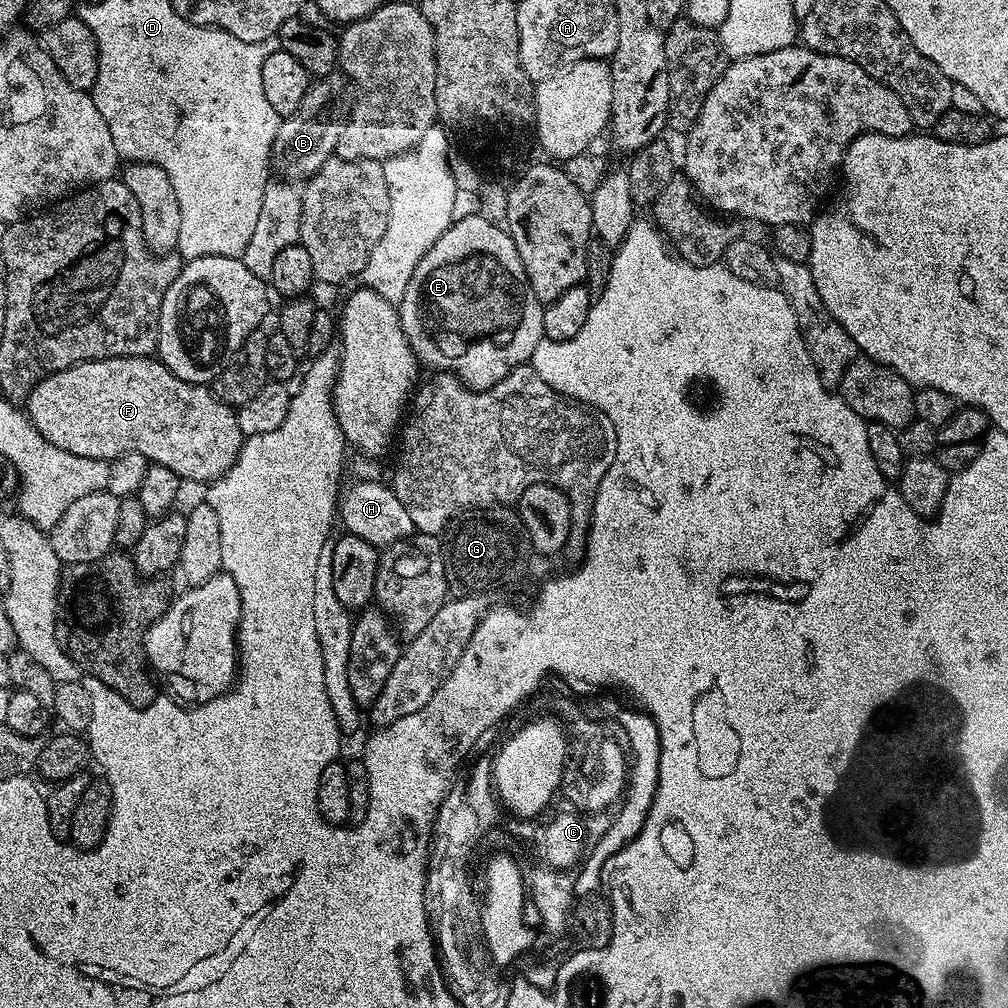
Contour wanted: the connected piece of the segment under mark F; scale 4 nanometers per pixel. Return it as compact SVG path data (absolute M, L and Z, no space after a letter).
M144 354L87 360L50 374L32 387L26 401L26 415L51 444L62 450L109 462L122 454L137 452L151 463L174 470L184 482L211 482L225 476L236 465L246 439L233 405L224 403L211 387L186 382L159 359Z

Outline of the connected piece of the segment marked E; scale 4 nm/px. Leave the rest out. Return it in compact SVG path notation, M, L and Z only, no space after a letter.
M479 214L461 220L453 220L452 225L446 230L446 234L442 234L442 238L438 238L438 242L434 242L434 246L430 246L430 250L426 250L422 262L418 262L414 275L410 277L410 286L406 286L406 294L400 299L398 311L400 325L414 350L417 361L423 367L425 364L426 367L432 368L428 370L453 373L466 387L473 390L483 390L494 386L499 380L506 378L506 374L510 374L515 368L527 365L534 354L534 346L538 346L538 342L544 339L544 331L542 330L544 310L540 299L534 294L534 290L530 290L530 282L526 278L522 258L518 258L518 250L514 246L514 242L501 225L490 222L485 216Z

